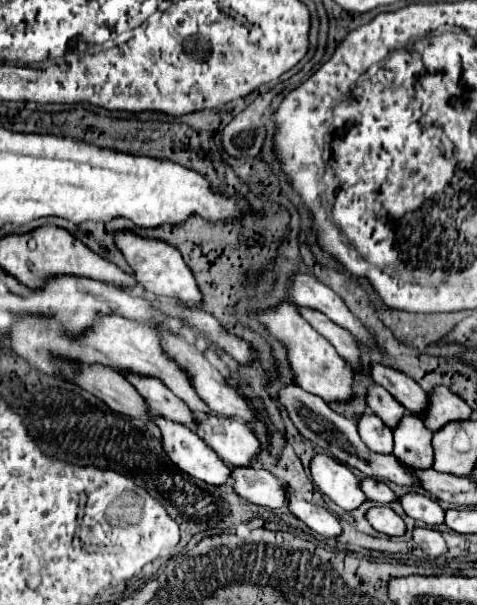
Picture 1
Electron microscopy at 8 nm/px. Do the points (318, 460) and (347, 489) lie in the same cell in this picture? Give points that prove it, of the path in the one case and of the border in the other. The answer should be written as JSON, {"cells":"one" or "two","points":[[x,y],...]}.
{"cells":"one","points":[[337,490]]}

